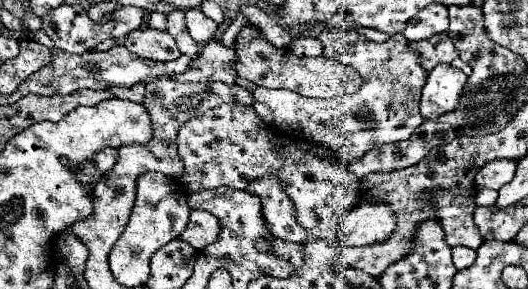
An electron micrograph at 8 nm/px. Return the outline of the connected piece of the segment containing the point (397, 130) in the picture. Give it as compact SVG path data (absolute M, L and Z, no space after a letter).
M324 29L318 39L324 45L324 57L352 65L362 75L362 87L354 95L334 99L308 99L290 89L256 87L254 109L258 115L288 137L306 139L336 151L340 163L346 167L354 159L364 157L370 145L384 145L408 139L414 129L424 123L418 103L420 91L426 83L426 71L418 65L418 55L408 47L404 35L394 35L384 43L366 41L358 31Z

